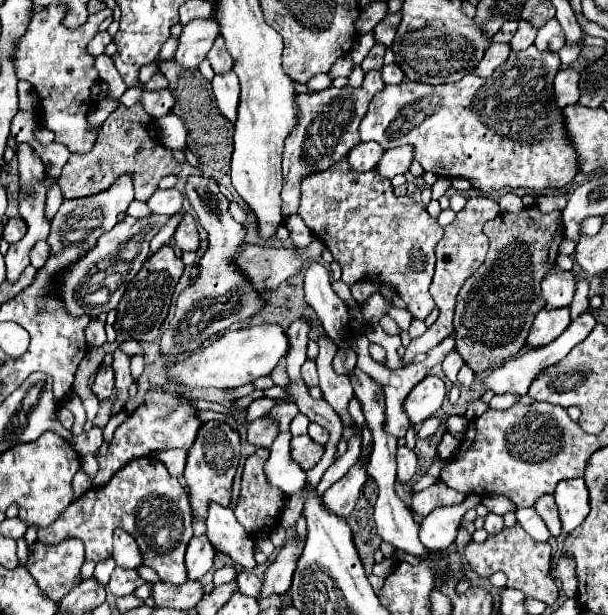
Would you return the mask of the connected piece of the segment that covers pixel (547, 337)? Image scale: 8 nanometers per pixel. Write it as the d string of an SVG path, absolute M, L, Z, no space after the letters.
M542 309L534 323L532 329L528 333L526 345L536 349L536 347L544 347L548 343L552 343L556 337L560 337L560 333L570 325L570 309Z

